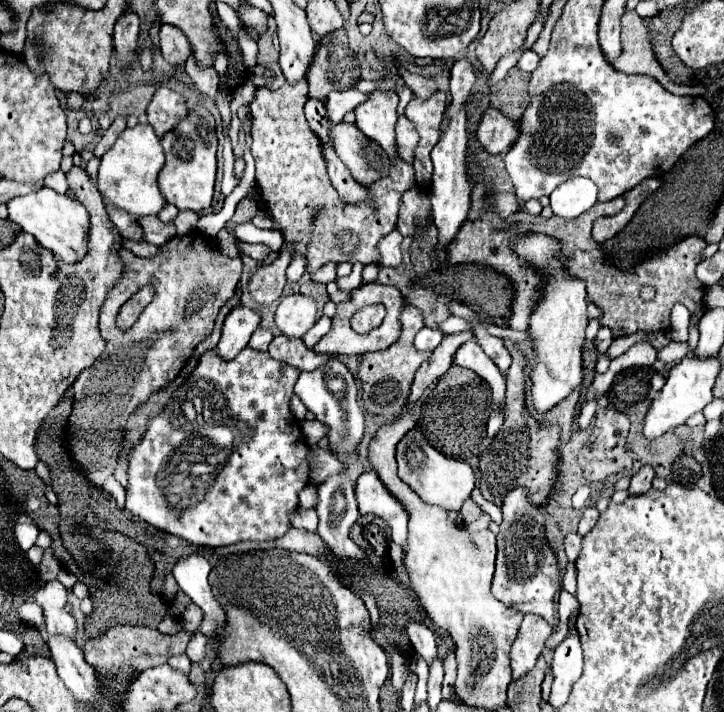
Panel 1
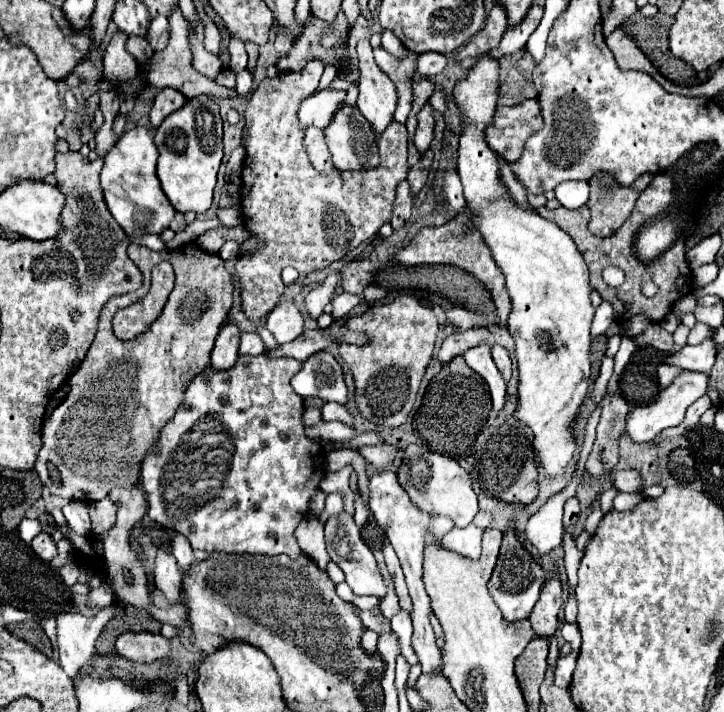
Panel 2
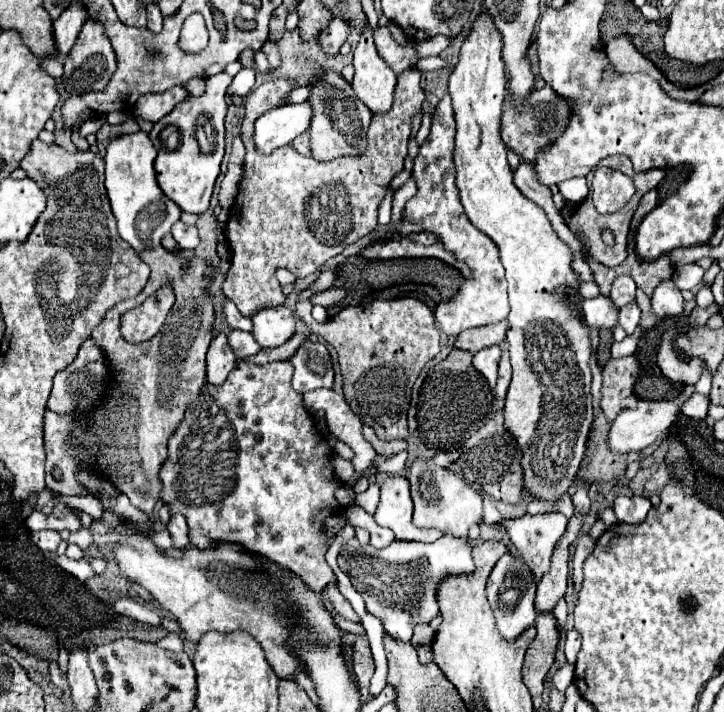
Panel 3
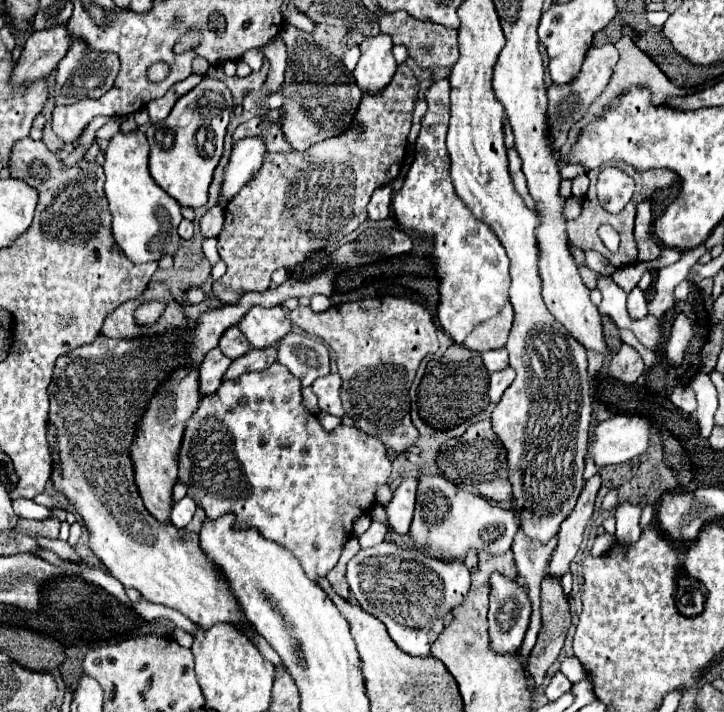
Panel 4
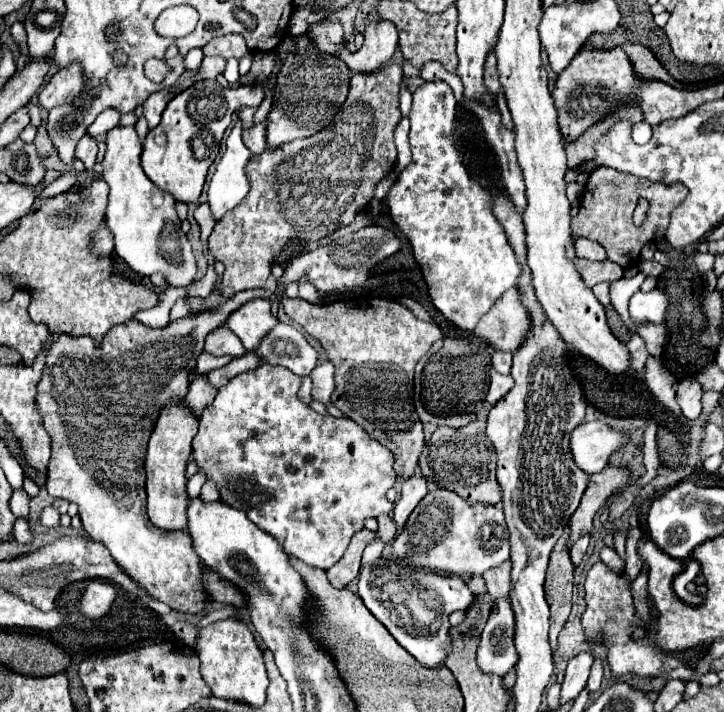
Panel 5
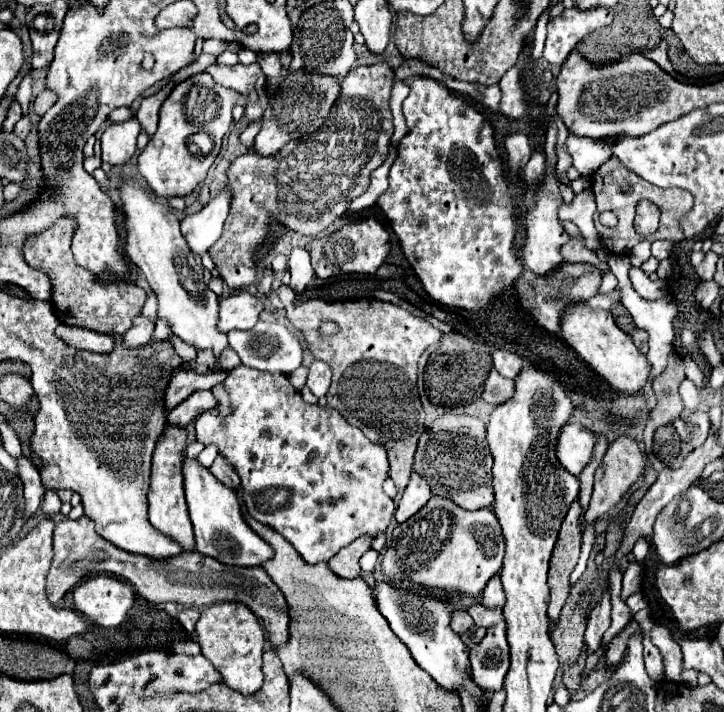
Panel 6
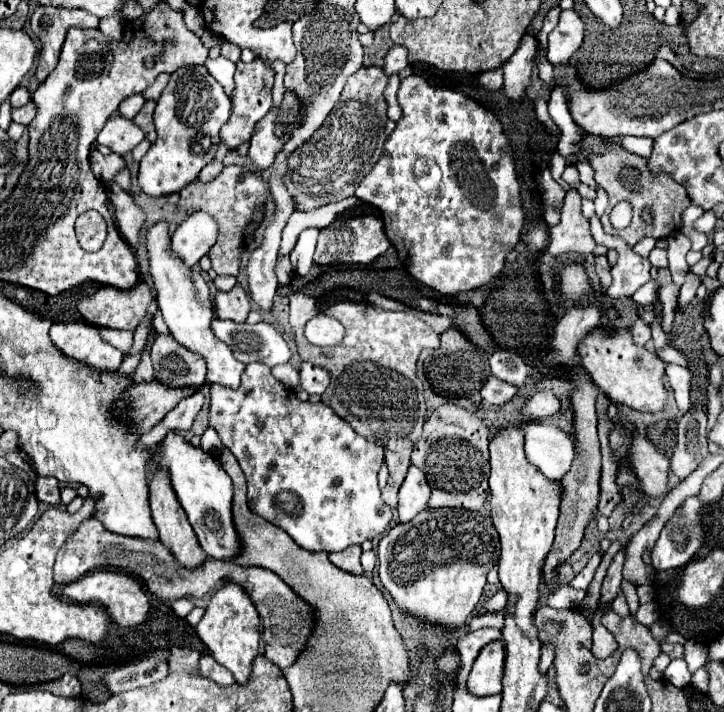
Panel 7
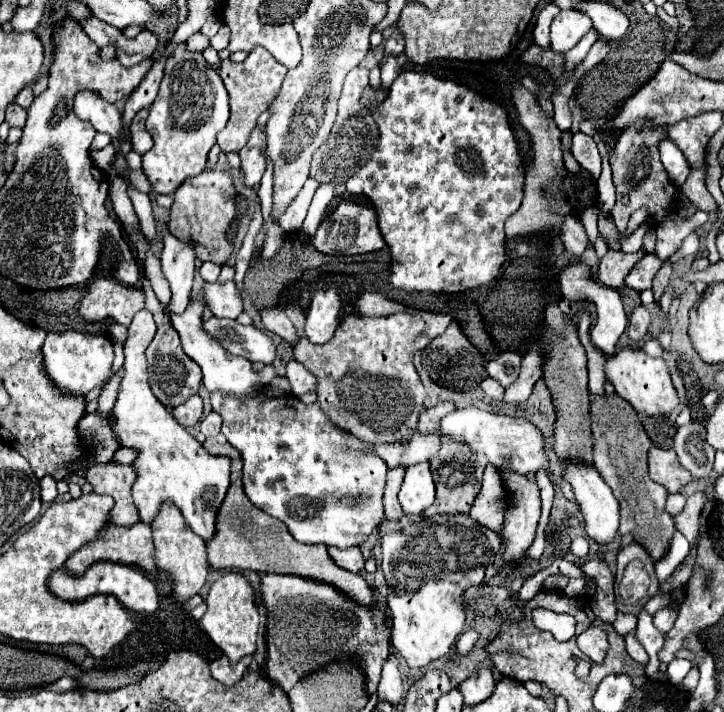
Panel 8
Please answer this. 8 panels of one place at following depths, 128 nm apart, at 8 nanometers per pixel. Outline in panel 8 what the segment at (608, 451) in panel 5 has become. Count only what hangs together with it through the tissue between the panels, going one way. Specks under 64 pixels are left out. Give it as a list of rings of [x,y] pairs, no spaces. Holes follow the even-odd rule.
[[[466,408],[466,410],[456,410],[456,412],[448,414],[440,422],[440,426],[446,436],[452,436],[456,442],[470,446],[470,450],[474,450],[474,452],[486,454],[490,464],[494,464],[494,466],[508,464],[516,472],[528,474],[528,476],[534,476],[536,472],[544,470],[548,474],[550,482],[560,488],[560,480],[552,478],[550,458],[546,452],[548,440],[544,438],[542,430],[538,426],[534,426],[532,422],[528,422],[524,418],[510,418],[510,416],[494,414],[494,412],[484,412],[478,408]]]

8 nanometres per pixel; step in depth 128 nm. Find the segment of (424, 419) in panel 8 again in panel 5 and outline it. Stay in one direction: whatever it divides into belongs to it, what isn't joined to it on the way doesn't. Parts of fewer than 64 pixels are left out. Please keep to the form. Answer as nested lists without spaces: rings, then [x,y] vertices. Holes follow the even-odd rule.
[[[476,420],[464,428],[440,426],[432,434],[430,442],[424,446],[424,452],[418,462],[424,478],[430,478],[432,470],[432,482],[436,486],[450,488],[470,502],[498,504],[502,500],[502,490],[496,482],[496,452],[484,428],[486,424],[482,420]]]

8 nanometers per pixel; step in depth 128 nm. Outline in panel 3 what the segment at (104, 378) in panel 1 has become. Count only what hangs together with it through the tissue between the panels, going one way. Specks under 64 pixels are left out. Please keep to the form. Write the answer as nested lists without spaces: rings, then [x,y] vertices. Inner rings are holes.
[[[162,246],[140,252],[140,258],[150,266],[150,280],[136,296],[118,302],[108,310],[102,322],[94,328],[92,340],[102,350],[110,370],[110,386],[104,388],[100,404],[84,416],[56,414],[46,410],[44,415],[44,450],[46,450],[46,488],[62,496],[86,496],[88,492],[78,482],[82,464],[94,466],[98,476],[104,476],[112,486],[130,498],[142,512],[152,512],[160,502],[158,468],[166,460],[168,436],[184,418],[188,404],[206,384],[206,352],[212,340],[214,304],[208,298],[212,274],[218,270],[208,260],[178,258]],[[172,280],[176,302],[166,316],[160,332],[142,344],[128,344],[120,336],[120,316],[148,296],[164,282]],[[52,468],[62,472],[62,480],[52,478]]]

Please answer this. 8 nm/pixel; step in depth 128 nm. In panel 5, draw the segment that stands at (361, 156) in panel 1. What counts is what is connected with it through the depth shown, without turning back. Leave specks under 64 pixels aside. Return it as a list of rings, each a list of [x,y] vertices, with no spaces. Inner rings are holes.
[[[306,34],[292,38],[296,44],[280,68],[274,104],[270,112],[268,148],[272,150],[280,144],[292,142],[296,138],[308,138],[324,130],[332,122],[338,108],[344,104],[352,78],[352,72],[340,58],[318,50]]]

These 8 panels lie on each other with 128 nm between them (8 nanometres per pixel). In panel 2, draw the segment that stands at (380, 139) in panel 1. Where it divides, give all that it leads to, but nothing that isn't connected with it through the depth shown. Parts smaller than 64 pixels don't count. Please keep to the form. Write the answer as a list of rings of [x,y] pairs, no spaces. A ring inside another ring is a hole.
[[[368,40],[358,42],[356,52],[360,58],[358,110],[370,122],[372,130],[380,134],[392,122],[392,114],[396,110],[396,100],[398,100],[396,86],[374,62],[372,46]]]

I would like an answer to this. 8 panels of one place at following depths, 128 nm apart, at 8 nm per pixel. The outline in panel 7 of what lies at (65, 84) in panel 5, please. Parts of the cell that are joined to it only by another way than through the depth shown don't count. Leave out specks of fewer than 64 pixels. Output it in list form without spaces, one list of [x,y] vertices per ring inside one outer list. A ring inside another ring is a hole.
[[[32,100],[26,106],[12,110],[12,120],[18,124],[24,124],[24,126],[28,126],[34,120],[34,116],[36,116],[36,104]]]

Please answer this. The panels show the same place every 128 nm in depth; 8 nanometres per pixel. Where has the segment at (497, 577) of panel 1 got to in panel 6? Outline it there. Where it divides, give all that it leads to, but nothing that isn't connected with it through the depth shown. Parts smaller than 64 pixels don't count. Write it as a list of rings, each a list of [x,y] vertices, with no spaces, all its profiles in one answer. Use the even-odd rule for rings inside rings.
[[[498,622],[486,628],[486,636],[470,648],[470,664],[474,682],[486,690],[496,692],[504,684],[504,676],[510,666],[506,622]]]

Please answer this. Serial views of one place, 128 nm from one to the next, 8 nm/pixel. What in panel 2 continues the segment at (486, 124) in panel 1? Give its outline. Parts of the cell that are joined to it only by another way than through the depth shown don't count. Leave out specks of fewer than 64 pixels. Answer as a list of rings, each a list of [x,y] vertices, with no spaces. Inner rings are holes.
[[[536,98],[510,108],[498,106],[492,124],[484,130],[484,138],[496,154],[512,162],[516,156],[520,156],[524,142],[540,128],[540,124],[540,106]]]

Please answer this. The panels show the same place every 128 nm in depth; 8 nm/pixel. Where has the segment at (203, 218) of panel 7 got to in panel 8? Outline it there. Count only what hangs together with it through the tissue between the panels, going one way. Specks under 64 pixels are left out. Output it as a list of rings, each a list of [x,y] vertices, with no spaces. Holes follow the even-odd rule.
[[[172,234],[164,236],[164,250],[162,250],[162,272],[170,282],[172,300],[166,306],[166,314],[182,312],[188,306],[190,290],[192,290],[192,276],[194,276],[194,260],[196,260],[196,242],[194,240],[180,240]]]

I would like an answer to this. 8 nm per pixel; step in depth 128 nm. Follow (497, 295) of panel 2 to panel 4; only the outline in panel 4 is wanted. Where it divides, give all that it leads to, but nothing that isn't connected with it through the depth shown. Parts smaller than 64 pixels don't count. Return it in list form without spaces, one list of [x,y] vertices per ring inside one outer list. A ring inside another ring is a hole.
[[[368,228],[358,240],[348,242],[340,252],[332,254],[326,272],[308,280],[288,278],[274,290],[248,292],[238,304],[202,314],[196,328],[186,332],[166,332],[156,338],[114,340],[96,336],[94,342],[72,350],[58,358],[50,394],[50,422],[58,426],[60,468],[52,472],[54,488],[60,490],[84,518],[90,532],[90,548],[102,560],[106,570],[126,588],[136,588],[146,600],[182,612],[198,628],[208,630],[218,622],[236,628],[248,628],[248,620],[238,606],[234,594],[224,580],[222,570],[200,552],[198,534],[180,538],[180,530],[172,524],[162,524],[152,518],[134,484],[132,462],[128,448],[134,440],[136,422],[142,416],[148,400],[162,384],[164,376],[182,364],[200,364],[206,352],[218,346],[222,332],[246,316],[252,306],[280,306],[288,298],[324,294],[332,296],[336,276],[342,268],[372,264],[380,258],[406,254],[412,250],[412,238],[406,232]]]

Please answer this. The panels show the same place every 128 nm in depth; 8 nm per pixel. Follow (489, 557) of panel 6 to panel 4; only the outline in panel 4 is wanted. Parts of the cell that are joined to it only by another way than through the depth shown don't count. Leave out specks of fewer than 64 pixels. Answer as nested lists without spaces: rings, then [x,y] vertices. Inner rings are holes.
[[[418,476],[416,512],[410,538],[416,548],[424,548],[424,552],[432,552],[432,556],[440,556],[440,560],[464,560],[470,548],[476,552],[488,550],[492,554],[506,552],[512,546],[512,536],[516,534],[518,522],[518,512],[494,506],[486,498],[450,484],[444,476]]]

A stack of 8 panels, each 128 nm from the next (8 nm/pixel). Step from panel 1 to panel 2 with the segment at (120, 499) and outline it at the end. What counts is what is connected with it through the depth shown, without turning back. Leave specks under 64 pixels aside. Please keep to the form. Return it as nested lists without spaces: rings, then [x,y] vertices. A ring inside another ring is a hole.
[[[108,496],[104,500],[100,500],[100,502],[92,502],[90,504],[92,532],[94,534],[102,534],[102,532],[108,532],[110,528],[114,528],[116,510],[118,510],[118,504],[114,500],[110,500]]]

